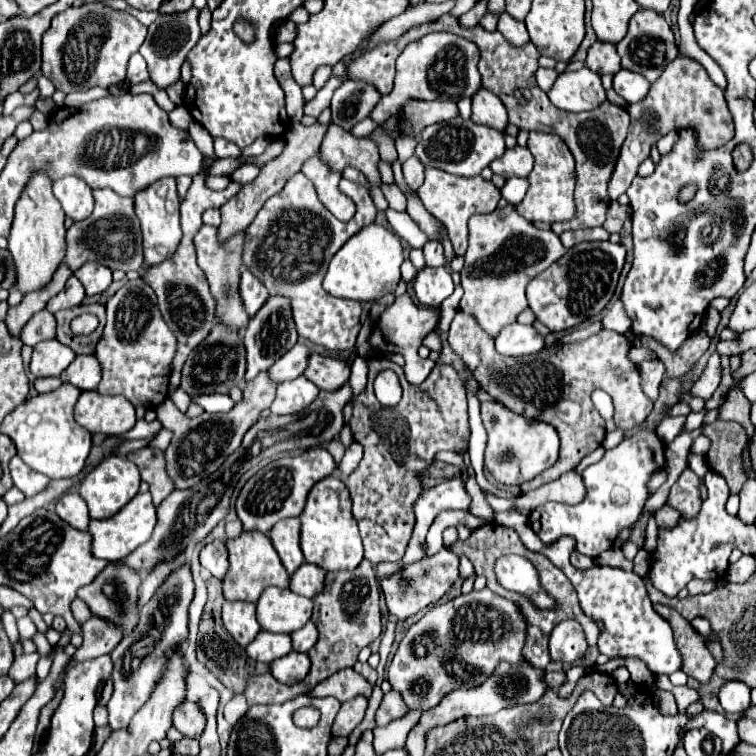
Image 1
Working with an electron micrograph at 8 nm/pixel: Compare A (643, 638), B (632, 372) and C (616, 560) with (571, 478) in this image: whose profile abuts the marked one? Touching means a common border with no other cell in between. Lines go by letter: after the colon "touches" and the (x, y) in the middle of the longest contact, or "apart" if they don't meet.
A: touches (521, 512)
B: touches (549, 481)
C: apart

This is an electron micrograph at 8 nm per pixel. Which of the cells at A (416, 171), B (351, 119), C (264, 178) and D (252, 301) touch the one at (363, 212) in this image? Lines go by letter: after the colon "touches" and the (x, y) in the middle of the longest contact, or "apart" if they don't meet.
A: apart
B: apart
C: touches (270, 197)
D: touches (257, 279)

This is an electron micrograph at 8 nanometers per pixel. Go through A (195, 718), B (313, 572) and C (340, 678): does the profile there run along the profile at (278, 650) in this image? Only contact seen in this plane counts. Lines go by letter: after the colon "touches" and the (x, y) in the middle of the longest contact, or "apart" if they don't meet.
A: apart
B: apart
C: apart

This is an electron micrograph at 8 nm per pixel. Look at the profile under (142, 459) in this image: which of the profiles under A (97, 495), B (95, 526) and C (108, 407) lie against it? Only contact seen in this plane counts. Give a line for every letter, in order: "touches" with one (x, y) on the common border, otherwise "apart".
A: touches (135, 465)
B: touches (152, 499)
C: apart

